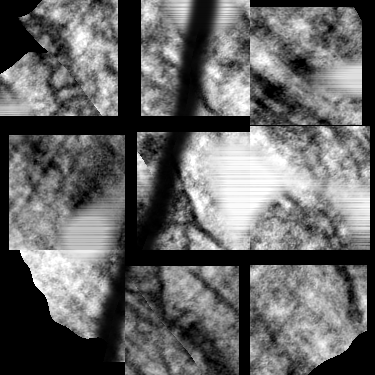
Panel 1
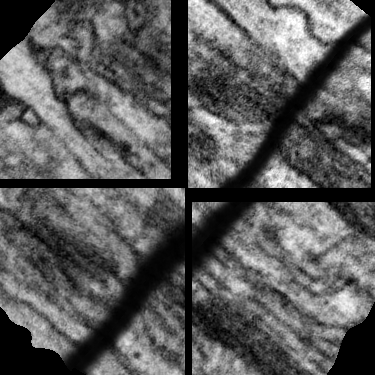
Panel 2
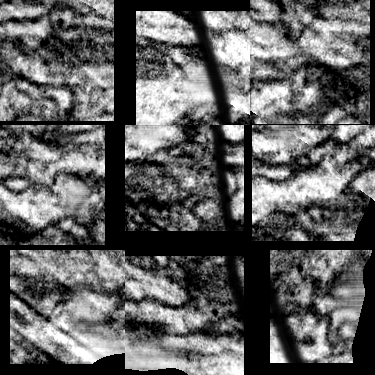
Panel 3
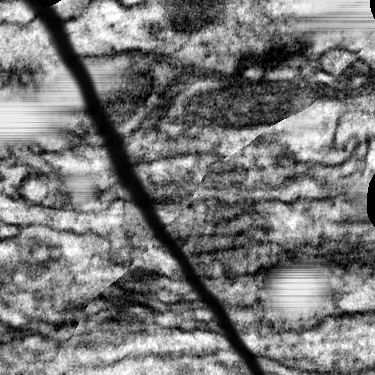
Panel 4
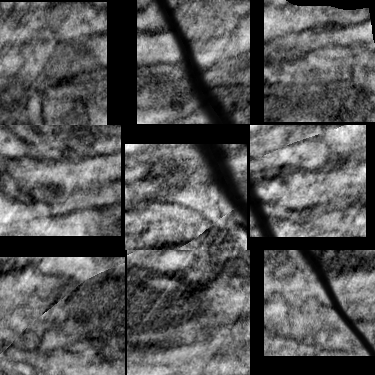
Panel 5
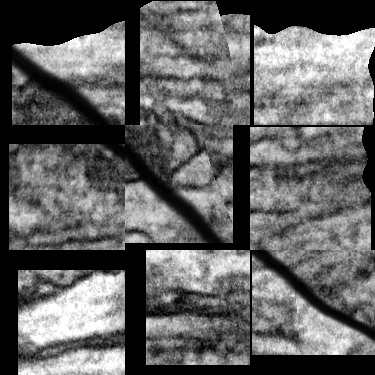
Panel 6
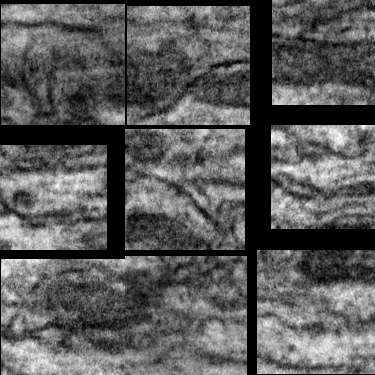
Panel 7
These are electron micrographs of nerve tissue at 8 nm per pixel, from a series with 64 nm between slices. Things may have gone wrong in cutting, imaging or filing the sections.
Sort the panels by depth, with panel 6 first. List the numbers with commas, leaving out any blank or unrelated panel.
6, 1, 3, 5, 7, 2, 4

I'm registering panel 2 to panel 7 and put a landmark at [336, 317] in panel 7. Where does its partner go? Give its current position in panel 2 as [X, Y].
[199, 373]

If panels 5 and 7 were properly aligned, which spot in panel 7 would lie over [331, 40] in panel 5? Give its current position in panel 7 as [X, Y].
[366, 2]

